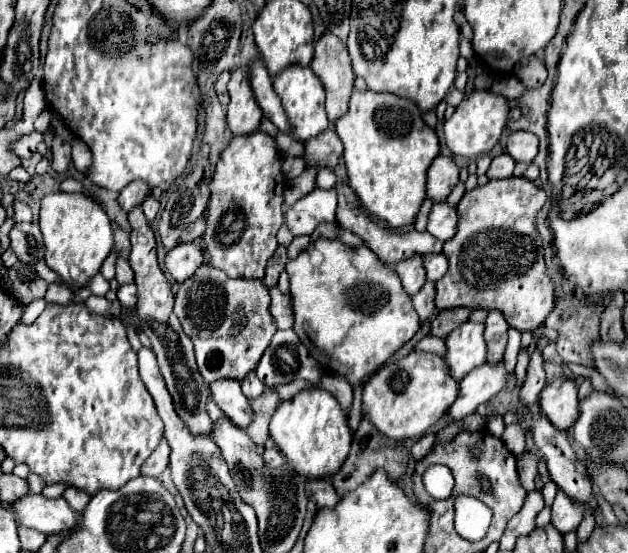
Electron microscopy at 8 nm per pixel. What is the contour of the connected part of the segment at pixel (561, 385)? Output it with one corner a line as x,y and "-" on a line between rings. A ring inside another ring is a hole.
557,378
539,394
539,408
559,430
569,430
579,418
577,386
569,378

